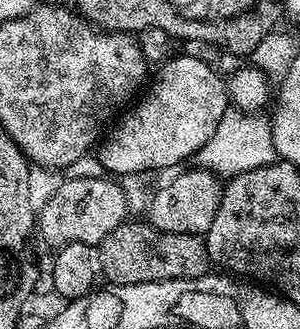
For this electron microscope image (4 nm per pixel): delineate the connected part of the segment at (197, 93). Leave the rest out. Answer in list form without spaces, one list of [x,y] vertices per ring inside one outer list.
[[[184,53],[167,60],[157,80],[148,84],[149,92],[147,87],[140,96],[141,103],[134,102],[112,124],[113,132],[111,127],[104,136],[99,147],[99,160],[104,170],[110,176],[121,177],[117,175],[165,171],[184,159],[192,160],[200,147],[215,133],[220,119],[231,107],[225,83],[215,72],[209,64]]]

